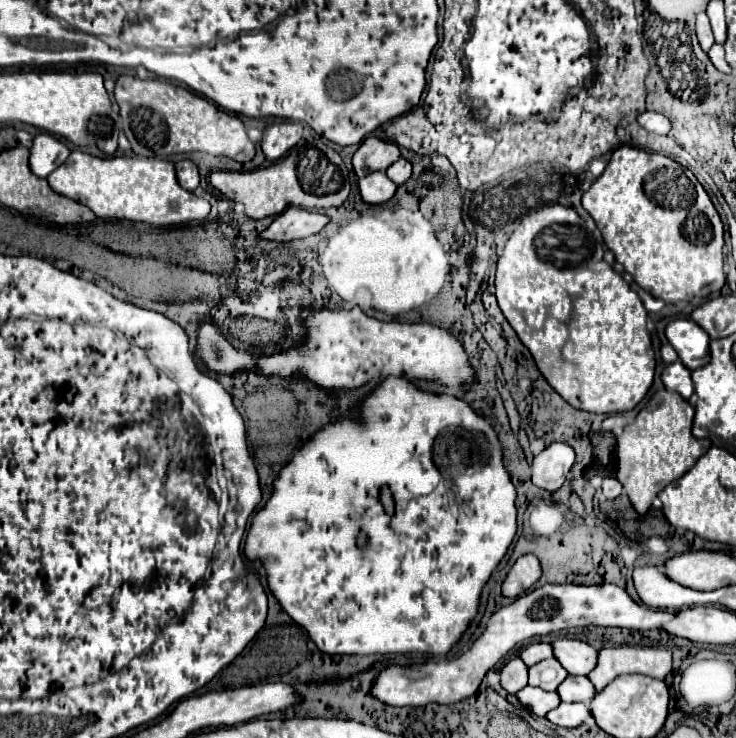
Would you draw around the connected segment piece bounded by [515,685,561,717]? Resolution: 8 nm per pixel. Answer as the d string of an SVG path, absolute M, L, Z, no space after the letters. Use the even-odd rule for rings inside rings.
M529 685L523 687L519 693L515 693L515 697L525 709L529 709L533 715L539 715L539 717L543 717L547 711L555 709L561 703L557 693L549 693L539 687L529 687Z

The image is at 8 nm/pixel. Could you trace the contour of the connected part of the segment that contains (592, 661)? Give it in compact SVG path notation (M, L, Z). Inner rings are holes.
M559 637L551 643L553 657L569 675L587 675L597 665L597 649L579 639Z

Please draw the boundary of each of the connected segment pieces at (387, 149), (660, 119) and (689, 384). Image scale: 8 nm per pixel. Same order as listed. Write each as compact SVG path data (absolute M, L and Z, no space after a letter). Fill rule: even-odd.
M367 137L353 155L353 169L357 177L365 177L373 171L385 171L399 157L401 151L395 143L387 143L379 137Z
M645 111L637 117L639 125L651 133L657 133L657 135L667 135L669 129L671 129L671 123L665 115L661 113L655 113L655 111Z
M675 361L675 363L671 363L663 369L661 379L663 379L667 389L671 389L671 391L679 393L681 397L689 399L693 395L693 381L691 381L689 373L691 371L681 361Z

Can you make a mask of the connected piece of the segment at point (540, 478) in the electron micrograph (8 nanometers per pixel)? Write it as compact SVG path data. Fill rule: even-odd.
M565 443L547 445L539 455L535 455L531 463L533 485L547 491L557 491L565 483L565 477L573 461L575 461L575 453L569 445Z

